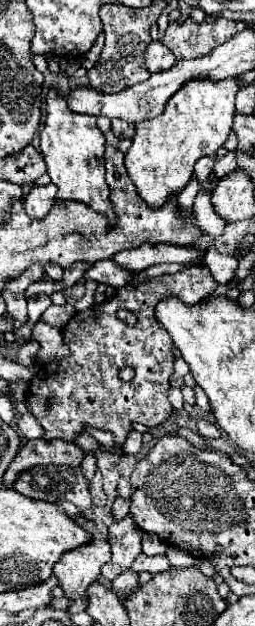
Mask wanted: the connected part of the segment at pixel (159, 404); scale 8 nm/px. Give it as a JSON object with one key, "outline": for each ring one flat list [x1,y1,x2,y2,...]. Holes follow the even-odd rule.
{"outline":[[191,265,179,273,149,279,137,287,121,287,121,289,117,289,117,293,113,295,111,301,93,305,91,309,87,309,83,313,75,313,71,317,71,321,63,327,63,341,71,349,69,357,61,359,61,361,53,361,49,365,43,365,33,379,33,385,29,385,29,411,43,425,43,429,45,429,43,439,59,437,65,441,73,441,73,437,77,433,81,433,85,425,91,425,97,429,111,431,115,435,115,445,121,447,127,433,133,429,131,421,139,421,147,427,161,425,173,409,171,403,167,401,167,389,169,389,169,377,173,373,175,357,173,357,173,341,169,337,169,333,163,327,159,327,159,323,155,321,155,305,165,295,179,295,185,303,193,305,193,303,209,297,217,289,217,285,219,283,215,281,215,277,207,265,197,265,197,267],[121,307,125,307,137,315,135,327,127,327,125,323,121,323,117,319,115,313],[127,365,135,369,135,377,129,383,119,377,119,371]]}

